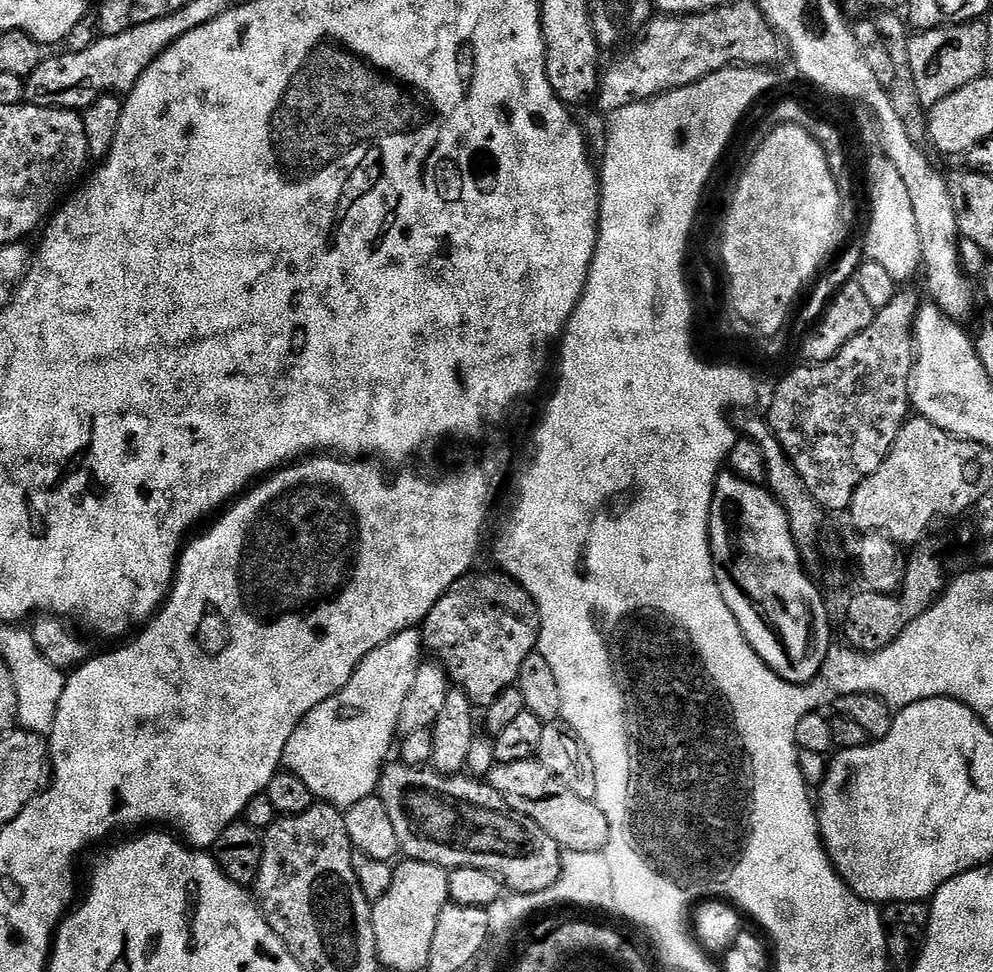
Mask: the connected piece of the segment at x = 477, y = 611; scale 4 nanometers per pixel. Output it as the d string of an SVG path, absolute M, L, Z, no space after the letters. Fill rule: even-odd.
M469 574L462 577L460 580L456 580L454 582L454 586L450 586L450 590L446 590L446 594L442 594L442 598L438 598L438 602L434 602L434 606L431 610L429 610L429 613L426 614L424 621L422 621L422 644L427 651L429 648L429 650L437 656L435 659L438 661L439 666L446 671L449 681L451 681L451 683L455 685L459 691L466 693L473 705L480 706L480 704L484 704L483 706L488 706L491 705L493 701L497 699L497 697L499 697L500 693L503 692L505 688L511 688L517 683L515 681L516 675L519 674L520 667L527 662L528 651L533 651L534 632L533 629L528 629L527 622L524 621L523 618L520 617L519 614L516 613L506 601L504 601L504 596L502 593L500 593L499 586L496 585L490 577L476 575L477 574Z

